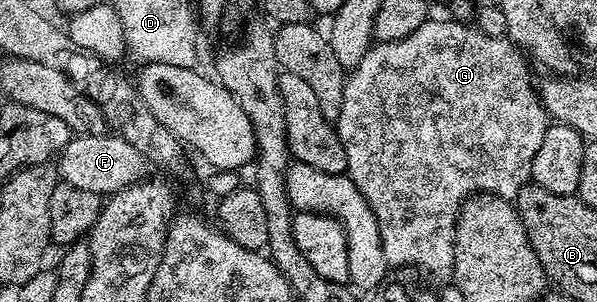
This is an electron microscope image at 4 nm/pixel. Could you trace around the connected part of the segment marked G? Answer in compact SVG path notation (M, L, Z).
M429 18L427 23L398 41L377 42L369 47L360 64L351 68L350 74L345 78L342 109L334 121L335 129L346 149L347 172L360 184L376 214L386 261L393 268L417 267L418 270L425 271L436 279L448 279L452 274L456 217L464 205L464 200L475 193L487 193L498 195L501 199L515 200L518 192L531 180L532 162L538 153L538 145L542 145L542 137L546 137L550 126L550 116L540 102L534 83L532 87L532 75L528 72L527 61L524 60L525 52L511 38L503 39L500 35L487 35L476 27L467 27L469 25L467 22L447 18Z

